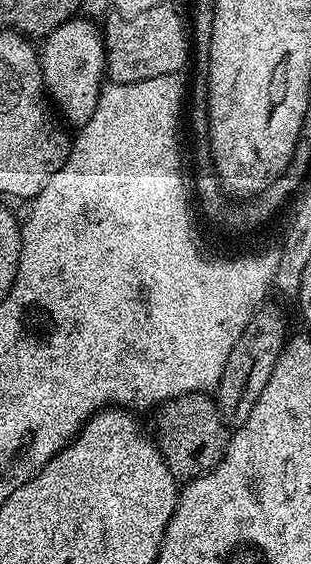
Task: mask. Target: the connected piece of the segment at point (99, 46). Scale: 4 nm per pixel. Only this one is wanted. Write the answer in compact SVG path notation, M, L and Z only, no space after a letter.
M74 18L60 24L50 36L44 37L42 44L45 45L40 45L39 55L48 99L66 121L69 119L74 126L86 124L95 114L106 79L102 29L92 19Z

